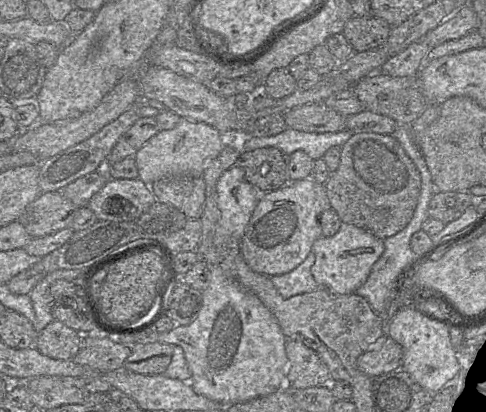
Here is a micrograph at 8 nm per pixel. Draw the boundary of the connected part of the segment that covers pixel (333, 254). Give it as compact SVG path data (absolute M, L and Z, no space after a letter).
M342 223L334 236L321 236L314 242L312 252L315 254L315 262L311 267L311 273L320 288L326 288L336 294L355 293L365 283L372 266L384 250L383 239L352 224Z

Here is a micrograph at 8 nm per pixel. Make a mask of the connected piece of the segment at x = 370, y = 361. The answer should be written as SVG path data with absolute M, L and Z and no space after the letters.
M385 334L369 350L359 356L358 369L371 378L403 369L403 348Z

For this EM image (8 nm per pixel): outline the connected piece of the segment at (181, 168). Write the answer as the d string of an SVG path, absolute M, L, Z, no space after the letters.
M181 118L171 130L160 130L151 137L134 155L138 178L151 186L168 177L202 177L204 170L224 149L223 135L214 127L203 122Z

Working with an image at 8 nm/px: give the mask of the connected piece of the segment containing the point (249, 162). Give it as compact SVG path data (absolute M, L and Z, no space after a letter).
M275 147L243 151L236 162L245 173L245 179L260 194L277 190L290 180L288 176L289 155Z

